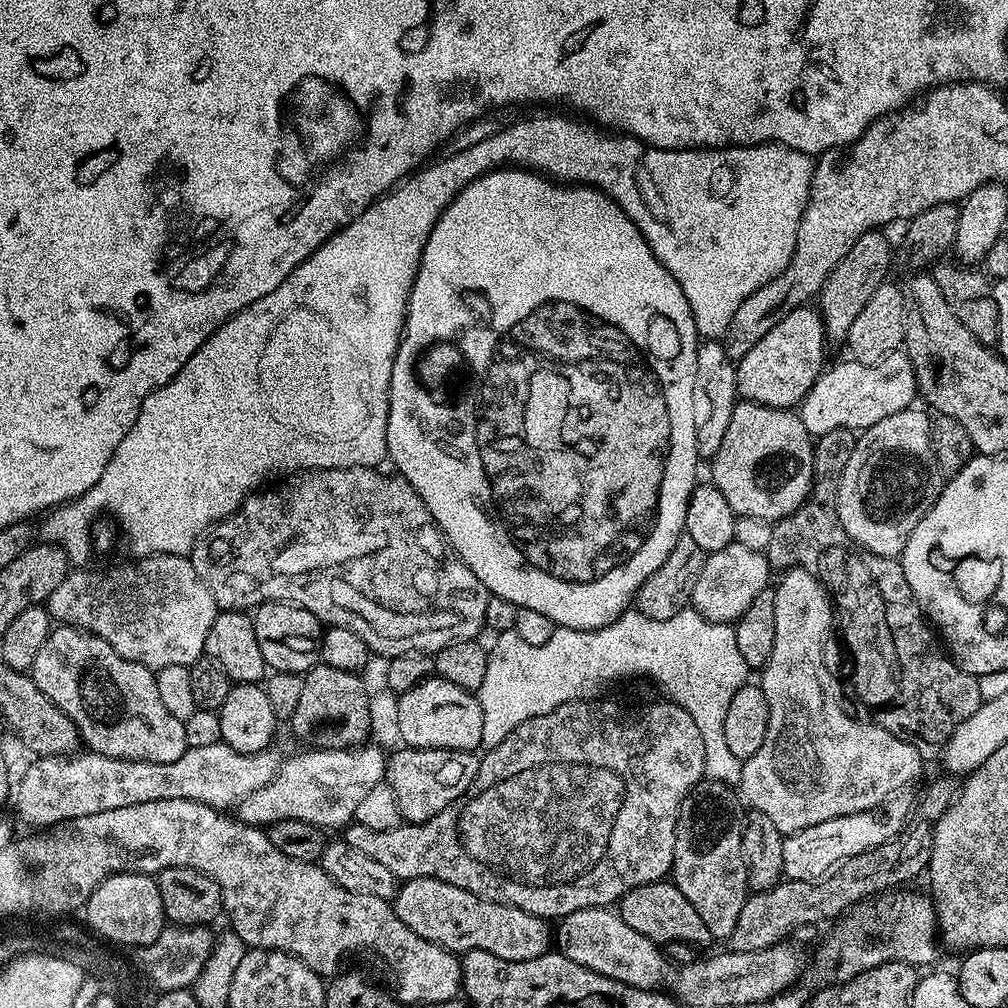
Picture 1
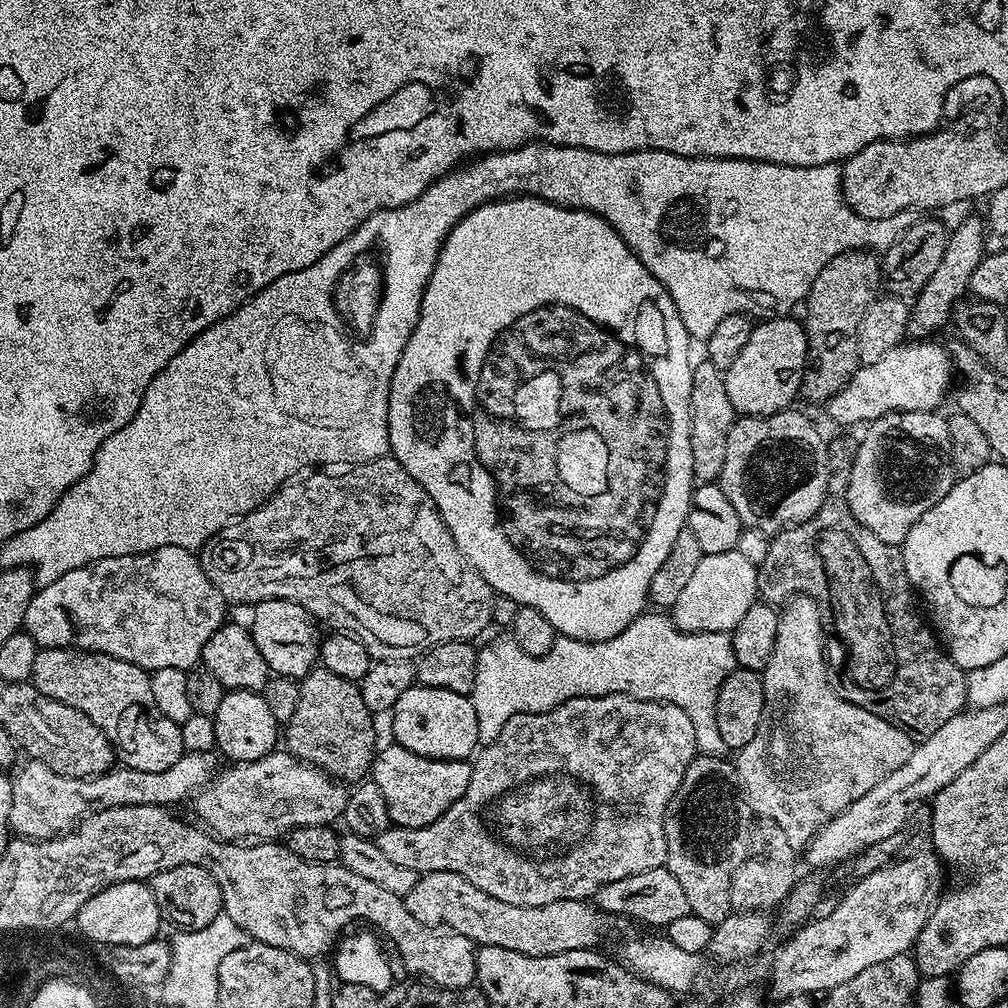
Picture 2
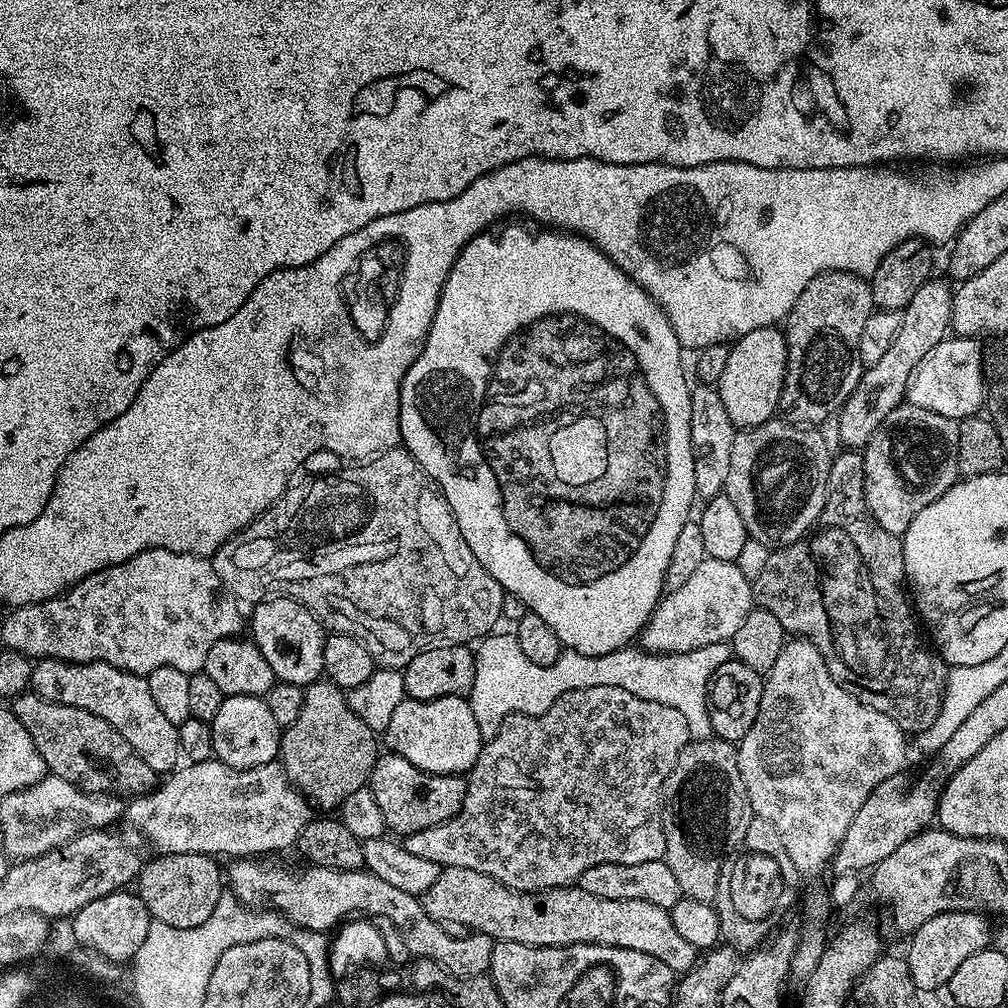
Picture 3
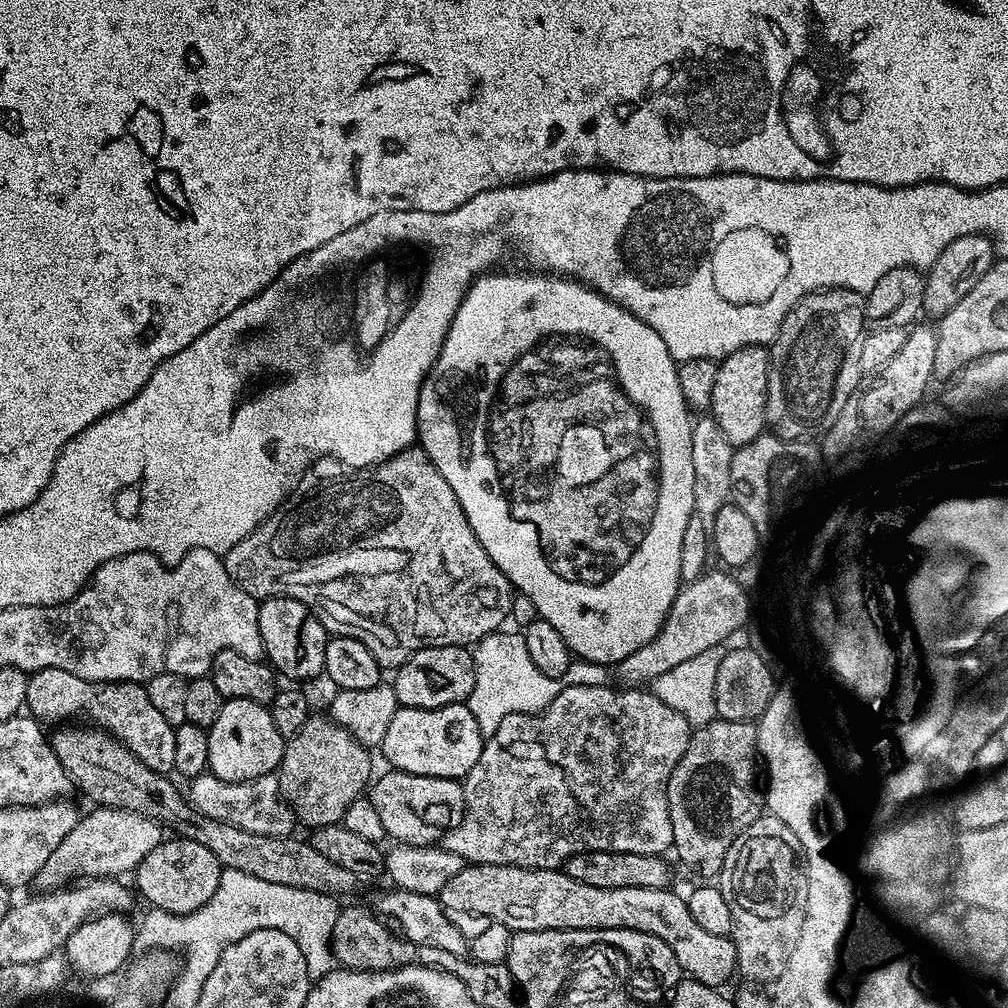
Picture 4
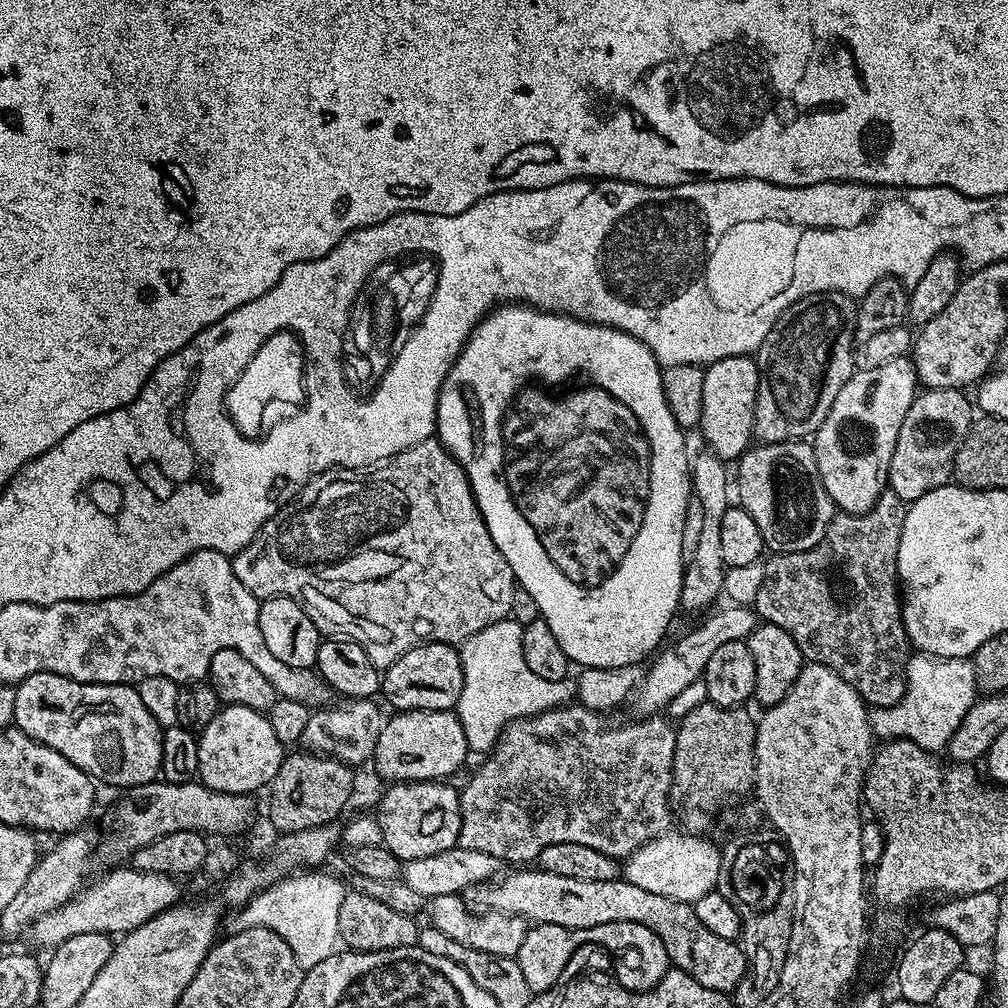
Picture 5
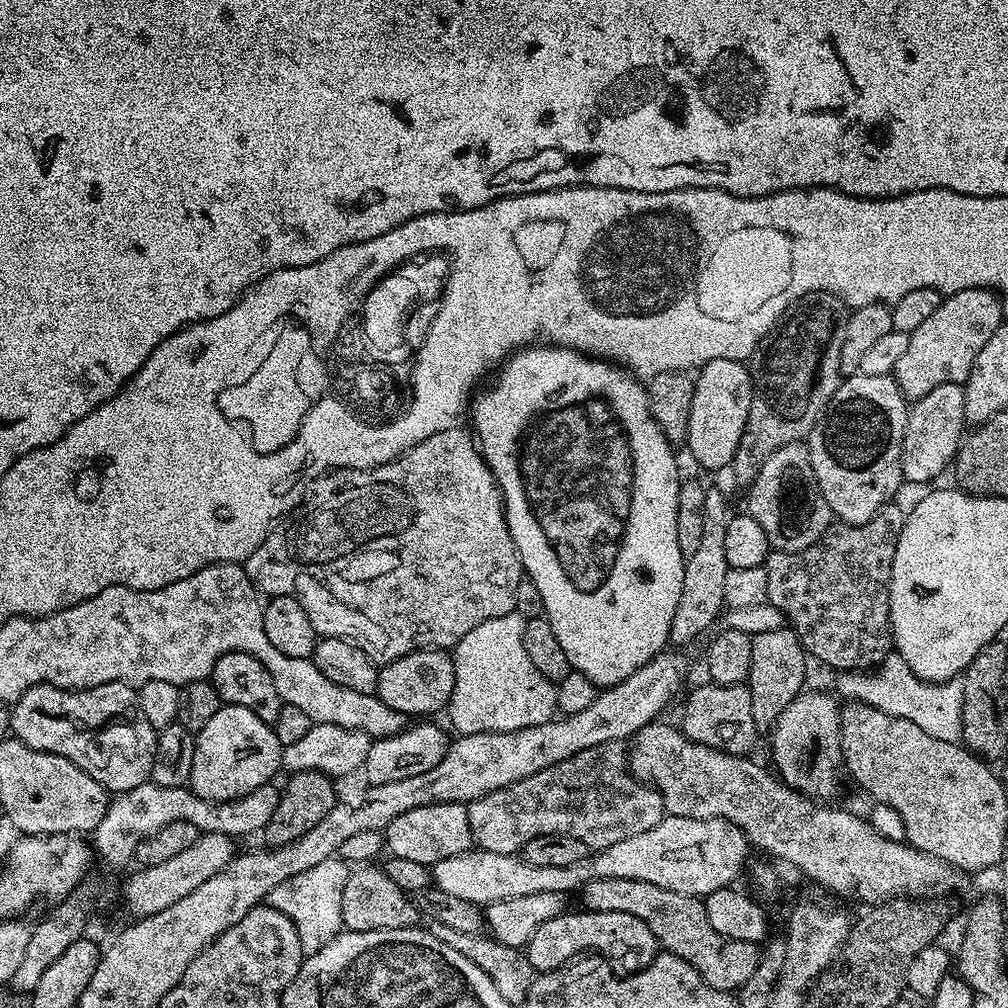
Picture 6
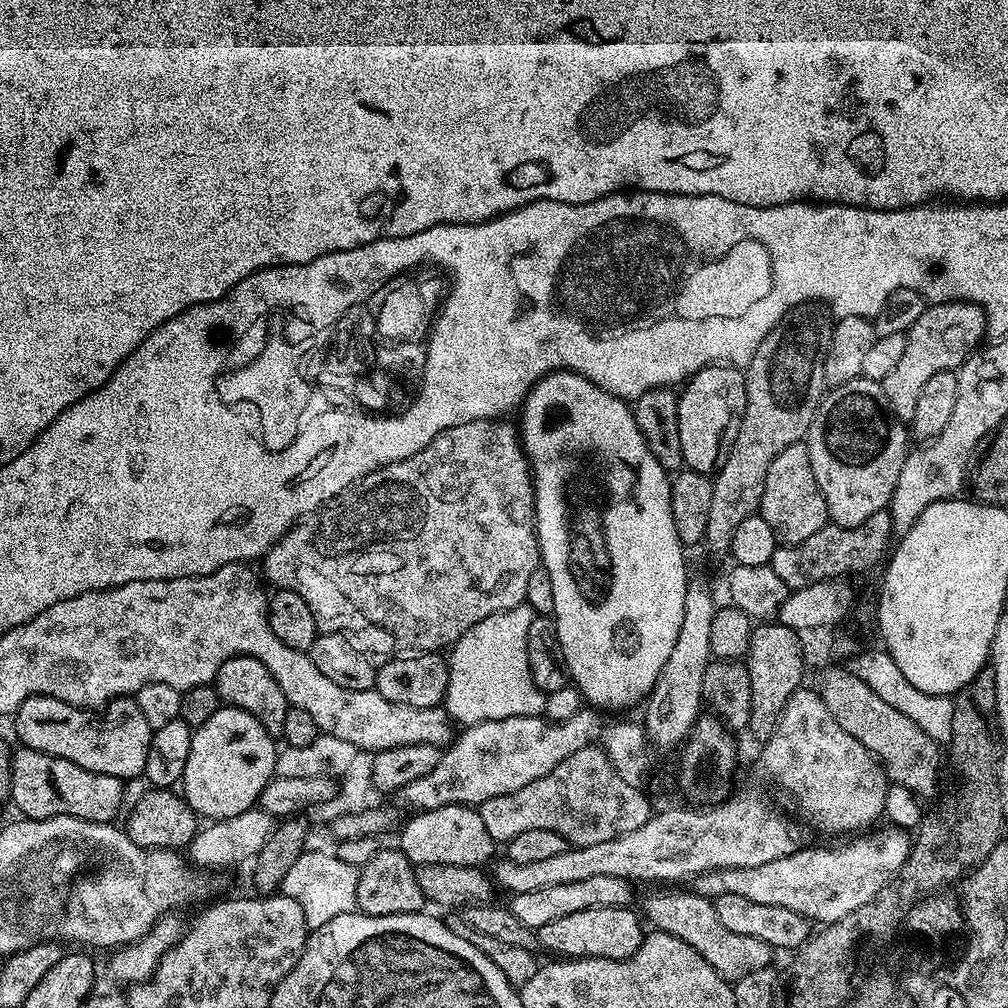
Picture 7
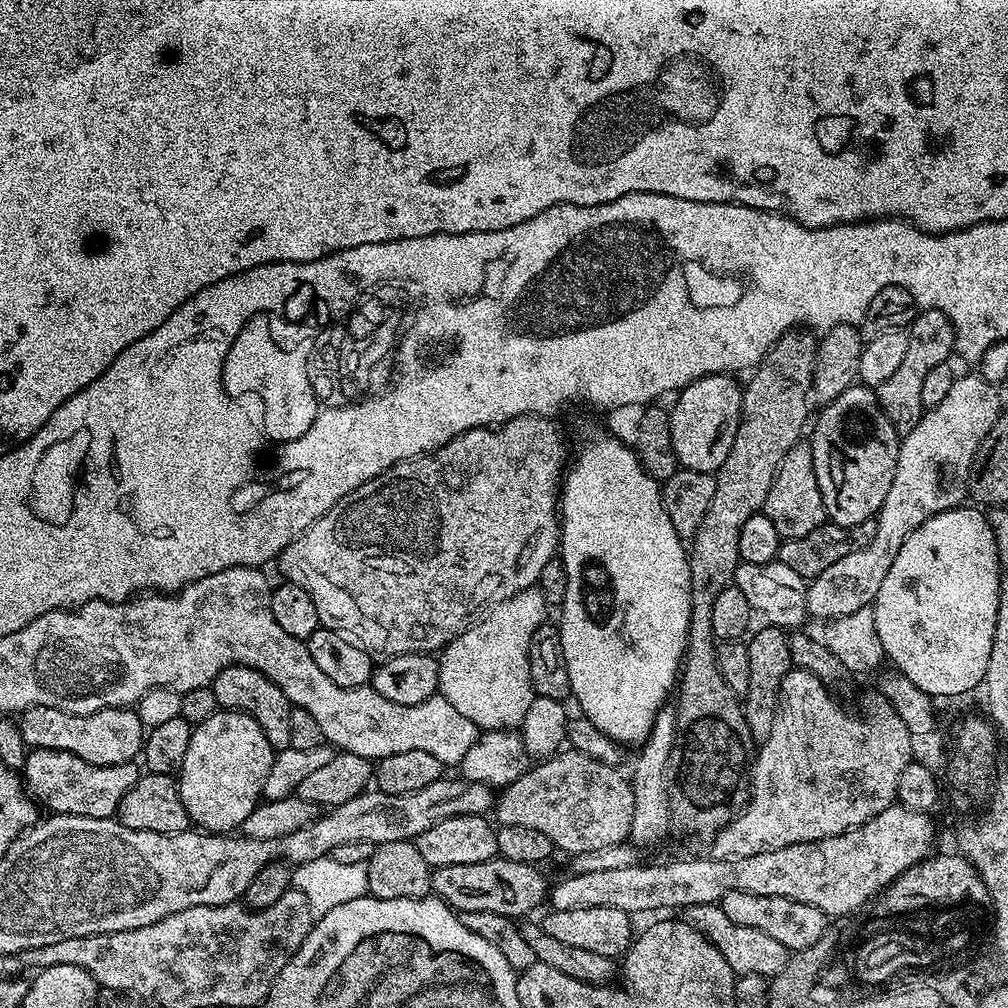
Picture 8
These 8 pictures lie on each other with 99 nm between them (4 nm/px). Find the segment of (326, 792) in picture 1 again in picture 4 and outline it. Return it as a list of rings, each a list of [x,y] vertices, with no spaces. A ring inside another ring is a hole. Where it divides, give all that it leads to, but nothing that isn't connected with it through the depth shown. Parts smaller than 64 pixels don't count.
[[[205,774],[191,777],[189,784],[192,785],[189,786],[188,792],[186,788],[187,799],[192,807],[198,809],[202,814],[206,814],[206,818],[211,820],[225,820],[230,826],[238,826],[250,834],[262,834],[263,836],[292,836],[294,832],[292,827],[297,827],[298,821],[292,814],[292,807],[280,793],[279,775],[263,776],[246,782],[222,782],[222,778]],[[96,806],[93,812],[85,811],[80,821],[62,838],[58,850],[46,858],[46,866],[38,870],[34,884],[40,890],[56,890],[71,876],[76,878],[120,878],[123,872],[131,873],[158,846],[166,839],[166,832],[157,821],[137,812],[125,808],[105,808]]]

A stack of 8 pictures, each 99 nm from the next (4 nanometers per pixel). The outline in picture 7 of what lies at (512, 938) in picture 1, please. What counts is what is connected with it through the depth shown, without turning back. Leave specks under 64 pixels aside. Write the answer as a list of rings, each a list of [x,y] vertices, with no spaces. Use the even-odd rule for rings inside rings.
[[[652,892],[644,900],[642,916],[647,923],[648,920],[652,923],[655,931],[674,934],[674,938],[682,938],[686,946],[694,946],[694,950],[698,950],[698,954],[702,954],[702,958],[729,982],[746,978],[746,974],[754,974],[754,970],[762,970],[773,963],[774,949],[769,944],[759,938],[749,938],[747,934],[726,930],[726,926],[718,922],[715,903],[697,892]]]

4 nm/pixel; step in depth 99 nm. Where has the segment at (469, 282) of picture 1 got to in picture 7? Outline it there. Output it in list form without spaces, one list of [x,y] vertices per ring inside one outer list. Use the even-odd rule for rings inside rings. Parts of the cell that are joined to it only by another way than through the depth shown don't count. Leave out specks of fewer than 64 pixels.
[[[552,372],[543,376],[532,387],[519,409],[520,424],[518,435],[524,445],[524,454],[528,457],[530,471],[533,475],[532,487],[536,501],[536,537],[540,547],[540,563],[550,574],[550,582],[554,585],[554,610],[552,616],[556,621],[560,649],[568,667],[571,683],[580,691],[581,697],[589,705],[597,709],[628,708],[631,704],[639,705],[651,692],[658,674],[662,674],[662,666],[666,666],[666,658],[674,650],[674,642],[678,642],[678,626],[682,626],[682,610],[686,606],[686,586],[690,579],[690,571],[684,565],[685,545],[680,543],[678,530],[674,530],[674,514],[670,514],[670,490],[672,481],[670,474],[654,458],[642,430],[638,430],[636,419],[629,401],[602,390],[594,382],[590,382],[577,372]]]

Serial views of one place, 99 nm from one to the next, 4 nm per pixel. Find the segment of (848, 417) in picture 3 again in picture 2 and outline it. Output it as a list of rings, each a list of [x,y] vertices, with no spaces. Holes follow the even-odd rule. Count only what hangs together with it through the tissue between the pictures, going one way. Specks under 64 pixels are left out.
[[[969,214],[958,227],[951,229],[941,262],[931,275],[930,281],[914,298],[909,311],[908,331],[914,338],[924,338],[940,329],[953,315],[957,302],[967,293],[970,276],[986,255],[986,226],[976,214]]]

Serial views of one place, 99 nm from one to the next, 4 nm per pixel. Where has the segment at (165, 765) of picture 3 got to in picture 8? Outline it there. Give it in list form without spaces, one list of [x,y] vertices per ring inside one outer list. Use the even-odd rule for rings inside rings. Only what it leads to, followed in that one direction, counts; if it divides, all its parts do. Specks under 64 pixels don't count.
[[[34,706],[33,708],[27,708],[25,712],[19,713],[18,723],[22,730],[22,738],[28,743],[29,749],[33,748],[49,748],[50,750],[66,750],[70,754],[74,754],[78,758],[82,758],[86,762],[90,762],[94,766],[118,766],[119,764],[133,763],[141,755],[144,747],[144,738],[146,735],[146,729],[144,724],[138,718],[135,707],[129,706],[127,708],[103,708],[97,712],[91,712],[90,714],[70,714],[66,710],[54,710],[54,706]]]

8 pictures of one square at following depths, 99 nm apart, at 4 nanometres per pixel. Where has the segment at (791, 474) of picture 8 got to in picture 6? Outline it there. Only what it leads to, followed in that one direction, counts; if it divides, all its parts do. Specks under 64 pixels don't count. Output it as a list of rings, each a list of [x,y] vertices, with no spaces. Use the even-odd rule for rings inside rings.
[[[807,443],[787,444],[774,450],[774,454],[770,454],[770,458],[766,458],[766,462],[762,462],[754,482],[747,485],[746,492],[748,492],[747,515],[752,516],[754,522],[758,522],[758,526],[762,526],[762,530],[766,530],[766,538],[775,551],[806,550],[806,546],[818,542],[818,538],[822,538],[824,531],[834,523],[830,506],[826,502],[826,498],[822,498],[822,490],[818,490],[818,478],[814,478],[814,466],[810,466]]]

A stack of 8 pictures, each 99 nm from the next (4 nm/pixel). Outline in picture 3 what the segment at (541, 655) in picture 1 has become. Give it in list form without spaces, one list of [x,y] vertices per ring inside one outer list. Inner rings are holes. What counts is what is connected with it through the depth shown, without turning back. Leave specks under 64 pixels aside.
[[[496,635],[483,637],[475,649],[476,669],[470,703],[481,741],[493,740],[507,716],[537,716],[550,710],[562,694],[586,690],[590,686],[618,686],[622,690],[630,690],[630,694],[638,698],[662,702],[662,706],[674,706],[674,710],[682,710],[692,740],[706,740],[713,735],[708,690],[718,666],[730,658],[727,643],[702,646],[689,652],[661,653],[629,646],[601,656],[565,650],[561,652],[558,662],[543,668],[522,654],[522,646],[518,646],[515,635]]]

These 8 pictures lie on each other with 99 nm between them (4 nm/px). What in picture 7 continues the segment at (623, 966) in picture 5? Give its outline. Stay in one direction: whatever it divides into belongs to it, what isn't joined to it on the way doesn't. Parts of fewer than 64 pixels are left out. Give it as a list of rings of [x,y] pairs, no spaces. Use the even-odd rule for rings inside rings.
[[[631,907],[626,908],[591,908],[578,910],[578,914],[566,914],[566,918],[557,918],[555,922],[546,922],[546,926],[538,929],[538,944],[541,949],[556,952],[560,958],[583,958],[597,956],[611,960],[625,960],[640,949],[646,935],[640,929],[642,920],[632,913]]]

